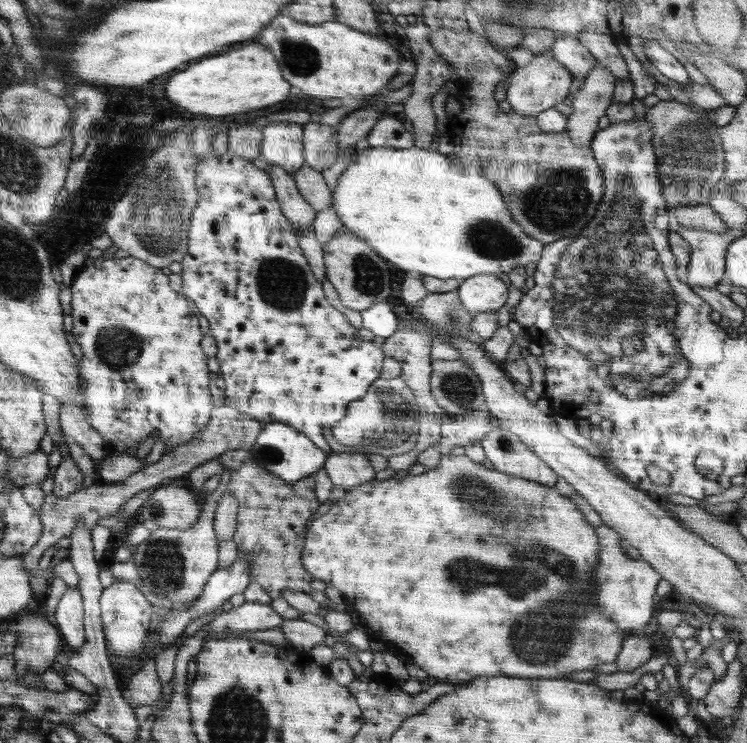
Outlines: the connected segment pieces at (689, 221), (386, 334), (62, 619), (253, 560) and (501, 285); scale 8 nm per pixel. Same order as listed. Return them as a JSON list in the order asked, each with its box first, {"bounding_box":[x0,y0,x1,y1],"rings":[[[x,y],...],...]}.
[{"bounding_box":[669,204,730,232],"rings":[[[709,204],[676,206],[669,208],[674,225],[682,225],[690,229],[706,229],[722,232],[730,229],[720,218],[720,215],[711,209]]]},{"bounding_box":[362,301,398,338],"rings":[[[381,301],[362,311],[362,328],[366,328],[376,337],[389,338],[396,333],[398,318],[394,314],[392,305]]]},{"bounding_box":[55,587,86,650],"rings":[[[67,587],[67,591],[58,601],[55,610],[61,638],[70,650],[80,648],[86,640],[84,630],[84,607],[81,592],[75,588]]]},{"bounding_box":[220,449,320,598],"rings":[[[234,449],[220,455],[222,464],[230,470],[230,481],[227,492],[232,493],[238,503],[237,525],[233,534],[233,541],[238,550],[238,557],[249,562],[250,582],[257,582],[272,598],[279,598],[281,590],[292,589],[303,593],[312,591],[310,583],[314,578],[302,566],[301,556],[305,546],[306,522],[317,512],[320,502],[314,492],[315,476],[308,475],[299,481],[288,483],[276,480],[274,476],[255,462],[250,451]]]},{"bounding_box":[457,274,509,315],"rings":[[[478,274],[465,279],[457,290],[464,310],[472,315],[500,310],[509,296],[506,279],[494,274]]]}]

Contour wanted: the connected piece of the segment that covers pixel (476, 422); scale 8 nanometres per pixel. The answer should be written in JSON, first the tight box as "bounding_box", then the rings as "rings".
{"bounding_box":[437,407,498,455],"rings":[[[486,407],[484,410],[466,413],[458,418],[448,418],[441,424],[442,437],[440,437],[437,447],[442,455],[450,454],[455,446],[466,446],[479,441],[498,426],[497,420]]]}

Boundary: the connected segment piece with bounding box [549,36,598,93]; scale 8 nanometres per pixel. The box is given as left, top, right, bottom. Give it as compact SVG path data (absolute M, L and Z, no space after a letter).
M562 36L556 38L549 53L561 62L572 76L572 93L577 91L590 74L592 67L598 63L595 56L577 39Z

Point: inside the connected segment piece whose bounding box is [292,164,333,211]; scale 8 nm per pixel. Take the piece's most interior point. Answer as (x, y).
(311, 185)

